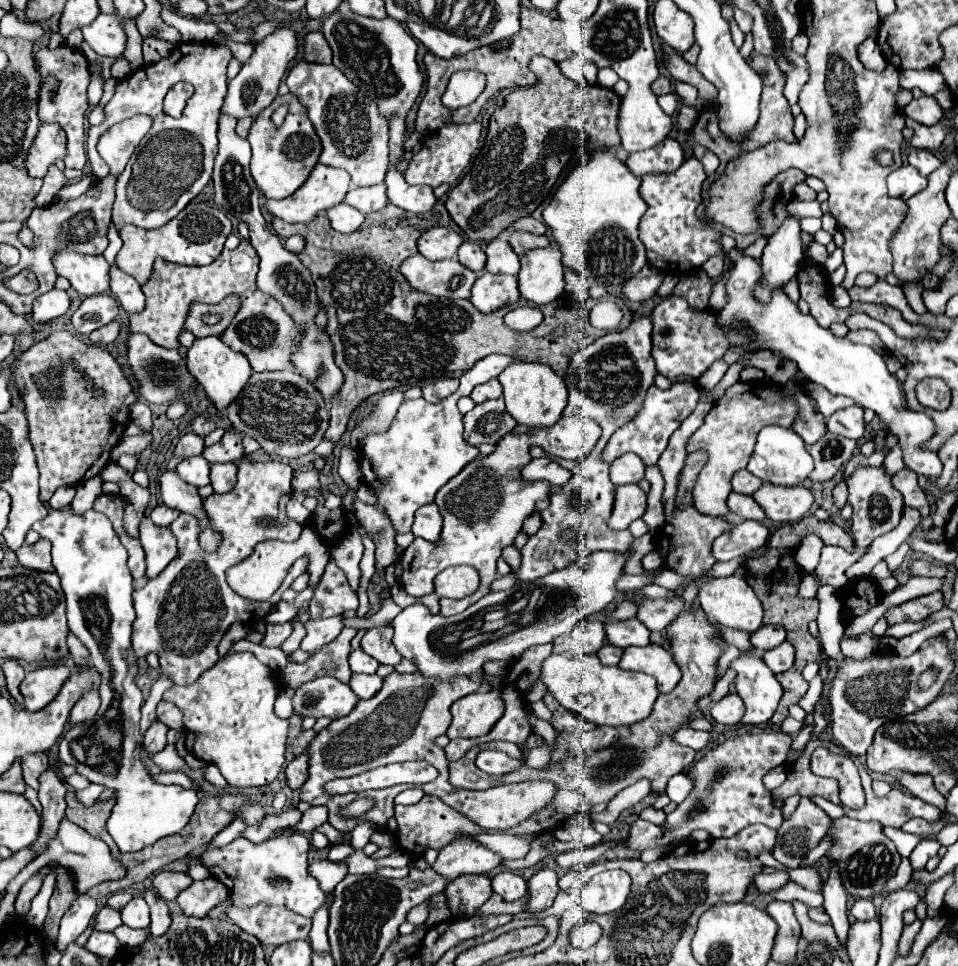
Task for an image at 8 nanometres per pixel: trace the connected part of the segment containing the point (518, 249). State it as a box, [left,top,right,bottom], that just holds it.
[509,232,551,256]

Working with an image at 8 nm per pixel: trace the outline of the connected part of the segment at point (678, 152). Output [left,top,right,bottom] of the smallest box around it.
[627,138,683,178]

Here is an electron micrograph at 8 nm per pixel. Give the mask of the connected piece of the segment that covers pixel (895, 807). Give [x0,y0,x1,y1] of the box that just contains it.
[845,756,939,828]

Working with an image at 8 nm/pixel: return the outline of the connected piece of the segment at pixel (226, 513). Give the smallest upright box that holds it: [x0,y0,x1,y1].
[131,462,309,684]

